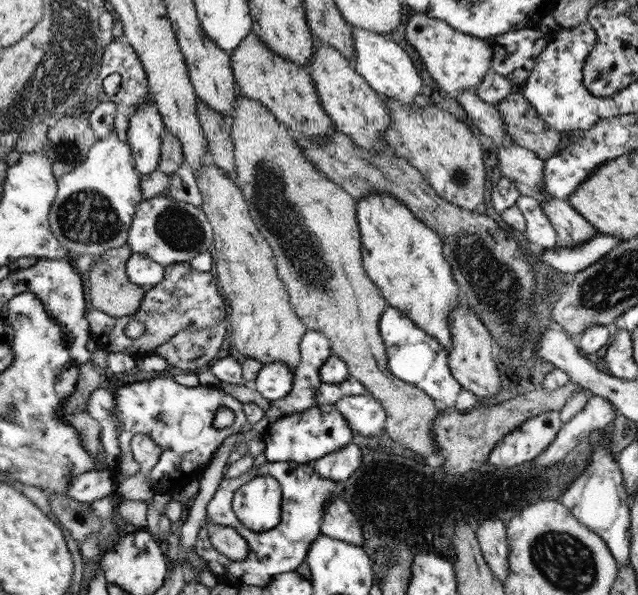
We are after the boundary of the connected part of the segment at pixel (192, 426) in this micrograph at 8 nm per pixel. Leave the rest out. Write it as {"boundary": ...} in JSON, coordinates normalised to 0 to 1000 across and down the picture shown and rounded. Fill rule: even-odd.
{"boundary":[[[251,632],[234,639],[215,640],[190,649],[177,662],[179,696],[188,716],[190,768],[176,792],[194,795],[204,802],[219,790],[205,755],[205,736],[215,729],[237,734],[249,751],[252,765],[246,778],[232,793],[232,805],[241,825],[274,829],[299,808],[313,807],[340,755],[354,734],[378,726],[389,718],[381,679],[343,650],[312,645],[293,650],[274,642],[271,634]],[[346,684],[356,684],[368,694],[368,708],[353,719],[339,719],[334,704]]]}

